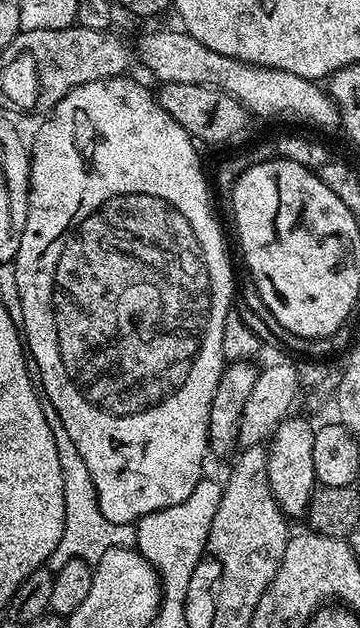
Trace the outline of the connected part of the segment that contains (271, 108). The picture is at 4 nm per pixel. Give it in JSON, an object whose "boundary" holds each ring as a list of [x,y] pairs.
{"boundary":[[[177,30],[150,31],[139,37],[138,47],[136,43],[137,62],[139,59],[158,78],[159,84],[187,83],[216,87],[236,97],[236,101],[240,101],[251,116],[257,118],[259,115],[262,119],[282,119],[287,115],[310,127],[339,126],[338,104],[329,90],[318,88],[321,86],[315,80],[296,77],[296,73],[284,73],[284,69],[254,67],[251,63],[224,57],[216,53],[216,49],[208,49],[208,45],[200,45],[200,41],[186,34],[185,30]]]}

